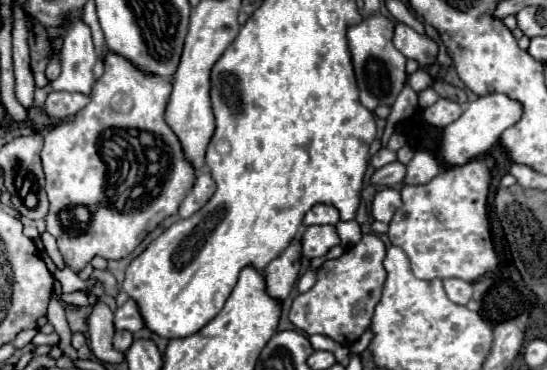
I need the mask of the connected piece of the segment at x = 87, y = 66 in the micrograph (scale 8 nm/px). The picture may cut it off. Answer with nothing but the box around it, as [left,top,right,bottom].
[51,20,97,94]

